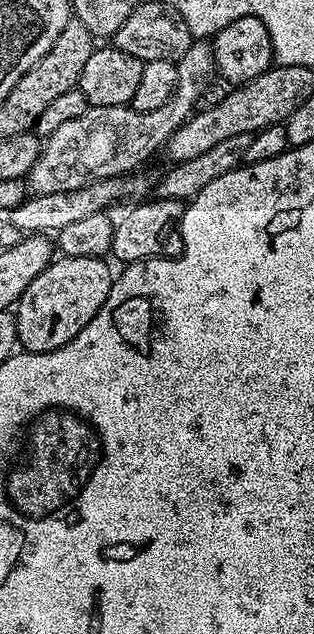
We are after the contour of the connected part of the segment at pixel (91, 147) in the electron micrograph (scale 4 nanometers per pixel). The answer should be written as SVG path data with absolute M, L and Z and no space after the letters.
M194 41L190 49L176 63L178 69L178 85L170 97L158 109L149 111L135 111L131 105L126 107L89 107L82 117L74 117L74 121L65 121L64 124L54 129L52 135L47 136L43 144L38 161L30 169L26 176L27 186L32 195L41 195L42 193L70 193L74 189L82 189L94 181L102 181L110 177L118 177L135 172L156 150L163 148L167 144L175 131L181 127L188 118L197 110L196 102L200 99L200 94L208 87L212 75L217 74L216 62L212 56L212 44L208 41Z

